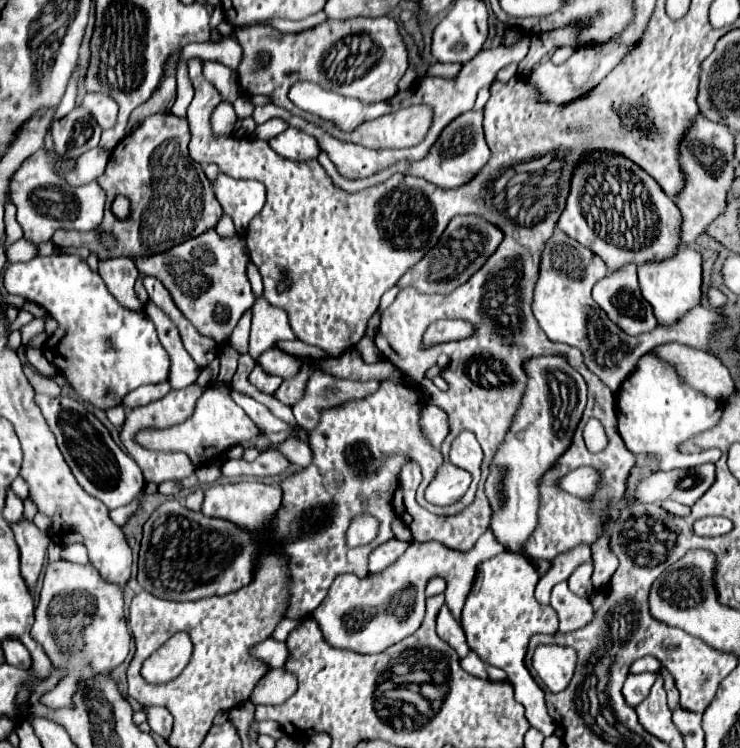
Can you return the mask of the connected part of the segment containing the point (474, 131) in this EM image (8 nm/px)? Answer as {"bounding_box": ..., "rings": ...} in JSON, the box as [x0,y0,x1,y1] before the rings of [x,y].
{"bounding_box":[369,111,489,189],"rings":[[[469,111],[461,117],[457,117],[453,121],[453,131],[447,129],[441,133],[441,141],[435,143],[429,151],[429,155],[421,161],[399,161],[383,171],[379,171],[379,175],[375,177],[369,177],[369,179],[375,179],[375,183],[381,183],[389,177],[389,173],[405,173],[405,175],[417,175],[417,177],[423,177],[431,183],[435,183],[437,187],[443,187],[443,189],[451,189],[451,187],[461,187],[465,185],[467,181],[471,181],[471,177],[483,169],[483,165],[487,165],[489,161],[489,147],[485,143],[485,135],[483,135],[483,127],[481,127],[481,121],[483,121],[483,111]]]}

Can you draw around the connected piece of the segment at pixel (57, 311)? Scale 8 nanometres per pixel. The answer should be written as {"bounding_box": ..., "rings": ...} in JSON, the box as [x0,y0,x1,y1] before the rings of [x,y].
{"bounding_box":[2,253,169,409],"rings":[[[53,253],[51,257],[35,257],[33,261],[7,261],[2,275],[7,293],[21,295],[27,301],[41,305],[57,323],[59,329],[51,337],[45,357],[65,373],[65,379],[75,387],[77,395],[83,401],[93,403],[95,407],[109,409],[119,405],[119,401],[139,385],[155,385],[169,379],[169,355],[161,341],[157,339],[157,331],[145,311],[131,311],[115,301],[115,297],[107,291],[99,273],[93,273],[85,261],[77,255]]]}

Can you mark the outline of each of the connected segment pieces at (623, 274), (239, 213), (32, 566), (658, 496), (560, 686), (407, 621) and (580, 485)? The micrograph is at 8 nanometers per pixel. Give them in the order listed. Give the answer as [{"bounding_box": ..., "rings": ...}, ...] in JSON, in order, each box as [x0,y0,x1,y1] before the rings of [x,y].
[{"bounding_box":[593,265,657,335],"rings":[[[627,265],[611,275],[607,275],[605,279],[601,279],[595,287],[593,287],[593,299],[601,305],[601,309],[607,313],[607,317],[617,323],[627,335],[639,335],[645,331],[651,331],[657,327],[657,321],[653,317],[653,309],[651,305],[643,299],[641,291],[639,291],[639,283],[637,283],[637,267],[635,265]]]},{"bounding_box":[215,173,265,235],"rings":[[[221,173],[215,181],[215,197],[225,213],[233,217],[239,235],[243,235],[241,229],[245,229],[265,205],[265,187],[259,181],[241,181]]]},{"bounding_box":[11,517,49,591],"rings":[[[21,517],[17,523],[11,525],[13,533],[15,533],[15,541],[19,545],[21,551],[21,573],[23,579],[27,581],[29,589],[33,591],[37,577],[41,573],[43,561],[45,561],[45,553],[49,547],[49,537],[47,533],[41,533],[37,529],[37,525],[33,521],[29,521],[27,517]]]},{"bounding_box":[637,463,715,507],"rings":[[[703,463],[693,469],[657,471],[639,483],[637,501],[661,503],[665,499],[673,499],[691,507],[713,485],[713,481],[715,481],[713,463]]]},{"bounding_box":[533,645,577,691],"rings":[[[539,645],[533,655],[533,667],[551,691],[563,691],[573,679],[577,653],[571,647]]]},{"bounding_box":[313,531,505,655],"rings":[[[491,531],[483,533],[475,547],[467,553],[447,549],[439,541],[411,543],[411,547],[381,573],[369,575],[367,579],[359,579],[355,575],[339,575],[323,603],[315,609],[313,619],[319,623],[319,629],[329,645],[363,655],[381,653],[421,627],[425,615],[427,581],[439,577],[441,573],[448,588],[448,602],[445,604],[455,619],[461,622],[463,603],[473,586],[477,567],[503,551],[505,549],[495,541]]]},{"bounding_box":[561,467,601,501],"rings":[[[593,467],[575,469],[561,479],[561,487],[565,491],[577,495],[579,499],[587,499],[587,501],[593,499],[595,491],[599,489],[599,483],[601,483],[601,473]]]}]

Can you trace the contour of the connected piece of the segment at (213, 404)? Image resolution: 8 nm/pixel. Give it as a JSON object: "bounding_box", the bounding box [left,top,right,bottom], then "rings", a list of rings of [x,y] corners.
{"bounding_box":[135,383,257,467],"rings":[[[213,383],[213,387],[207,387],[205,393],[199,397],[195,413],[191,419],[183,421],[181,425],[169,427],[169,429],[144,429],[135,436],[137,443],[143,447],[157,451],[182,451],[187,453],[193,461],[193,465],[201,467],[207,461],[211,461],[215,455],[225,453],[229,447],[251,441],[257,437],[257,425],[247,417],[247,413],[229,397],[229,387],[225,383]]]}

